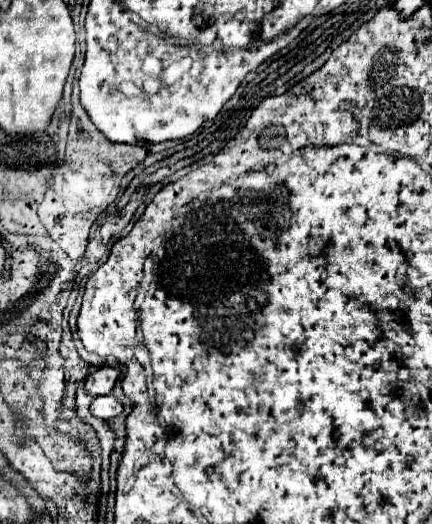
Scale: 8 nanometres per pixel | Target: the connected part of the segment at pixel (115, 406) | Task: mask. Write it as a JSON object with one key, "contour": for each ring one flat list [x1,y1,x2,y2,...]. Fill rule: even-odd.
{"contour":[[113,395,95,397,89,411,91,411,91,415,95,415,99,419,111,419,111,417,115,417,115,415,119,415,123,411,123,405]]}

